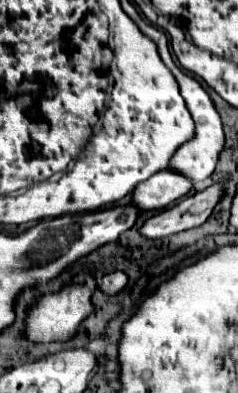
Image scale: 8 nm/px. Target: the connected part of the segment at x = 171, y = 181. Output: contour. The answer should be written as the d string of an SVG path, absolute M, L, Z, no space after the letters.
M171 170L157 172L151 176L151 180L145 180L135 188L131 204L135 204L141 212L151 212L151 210L163 210L169 204L181 200L183 196L189 194L191 182Z

